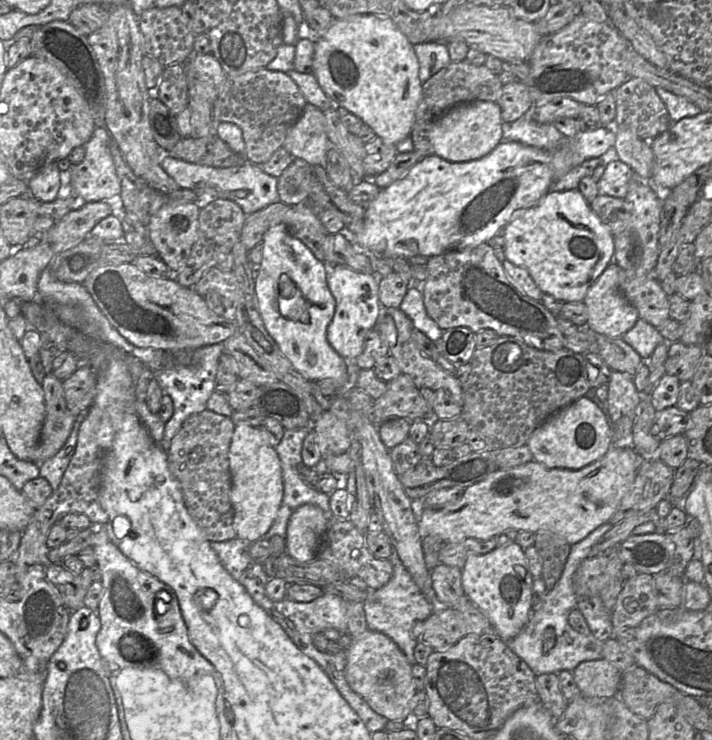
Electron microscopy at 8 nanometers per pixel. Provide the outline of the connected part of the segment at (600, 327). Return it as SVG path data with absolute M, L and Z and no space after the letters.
M610 263L589 287L583 300L587 310L586 327L613 338L621 338L639 318L637 310L619 290L619 268Z

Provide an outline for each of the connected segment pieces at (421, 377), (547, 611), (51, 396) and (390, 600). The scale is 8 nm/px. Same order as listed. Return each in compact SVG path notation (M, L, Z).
M380 302L379 317L374 325L382 339L389 348L389 354L397 361L401 372L414 382L417 388L429 388L434 391L444 390L454 401L463 406L463 393L459 380L454 373L447 372L433 359L423 355L411 339L411 332L414 329L412 320L398 307L386 307Z
M604 523L595 528L581 541L572 544L564 569L554 587L547 591L542 603L531 612L530 619L522 631L506 641L508 647L520 657L537 676L545 673L573 671L584 661L602 658L604 642L592 635L584 635L573 629L569 622L569 613L577 608L577 595L574 588L574 575L580 563L589 557L594 545L612 528Z
M50 372L46 374L42 388L46 416L34 450L34 463L40 464L53 457L67 441L76 416L66 406L63 381Z
M393 548L389 560L393 565L393 575L391 579L382 587L375 590L369 590L368 596L363 602L366 624L369 630L377 631L388 636L404 653L408 662L411 665L414 665L417 664L417 662L414 659L413 650L419 640L412 635L412 627L415 622L424 621L432 613L433 608L421 593L419 587L416 585L412 576L406 570L397 554L393 552Z

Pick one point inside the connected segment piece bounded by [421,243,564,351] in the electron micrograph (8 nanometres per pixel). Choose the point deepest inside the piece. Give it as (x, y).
(469, 288)

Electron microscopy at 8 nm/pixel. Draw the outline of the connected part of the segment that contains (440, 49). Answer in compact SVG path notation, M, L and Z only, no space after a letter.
M424 42L413 45L419 62L419 79L425 83L451 62L446 42Z

